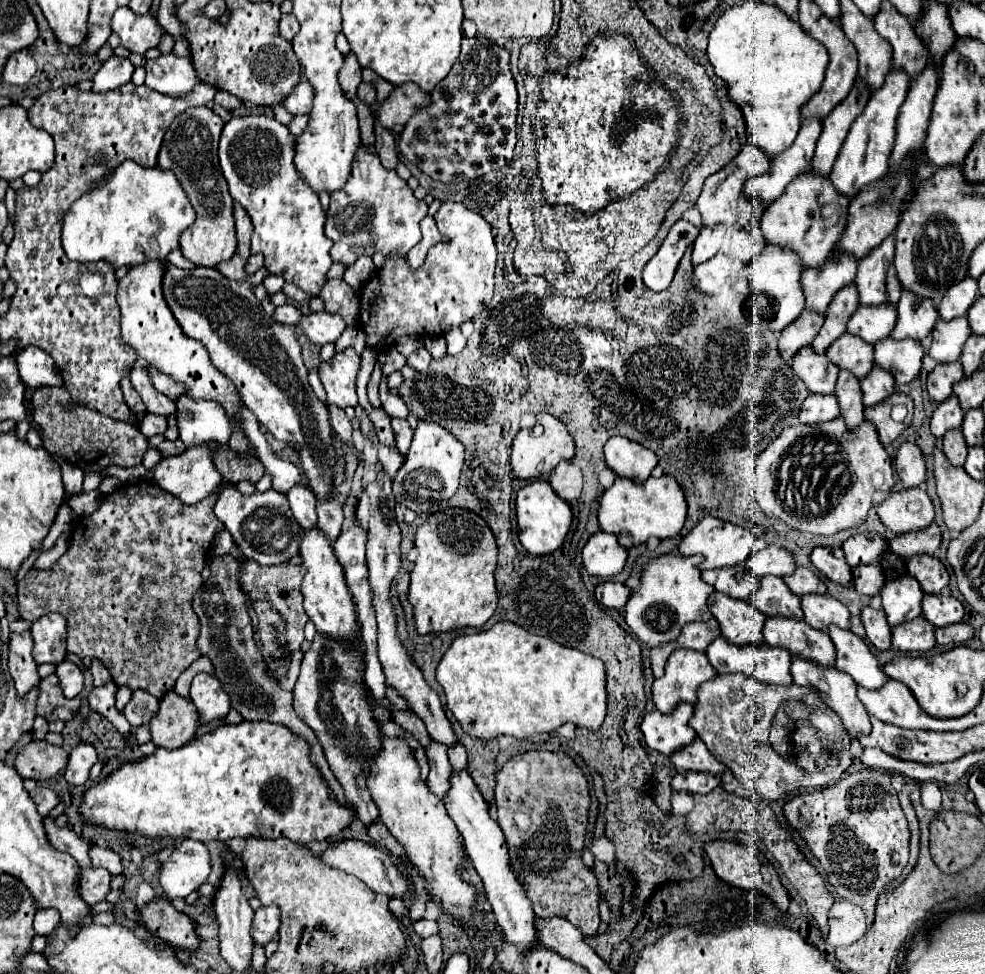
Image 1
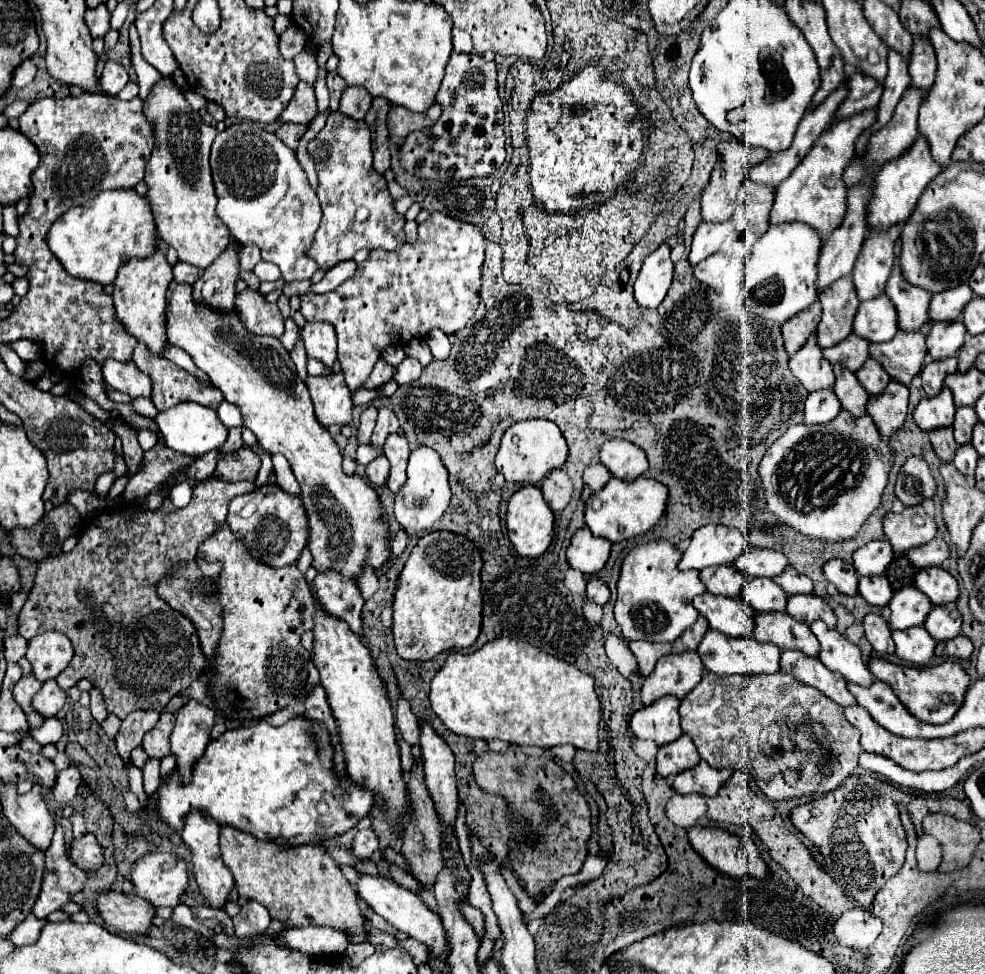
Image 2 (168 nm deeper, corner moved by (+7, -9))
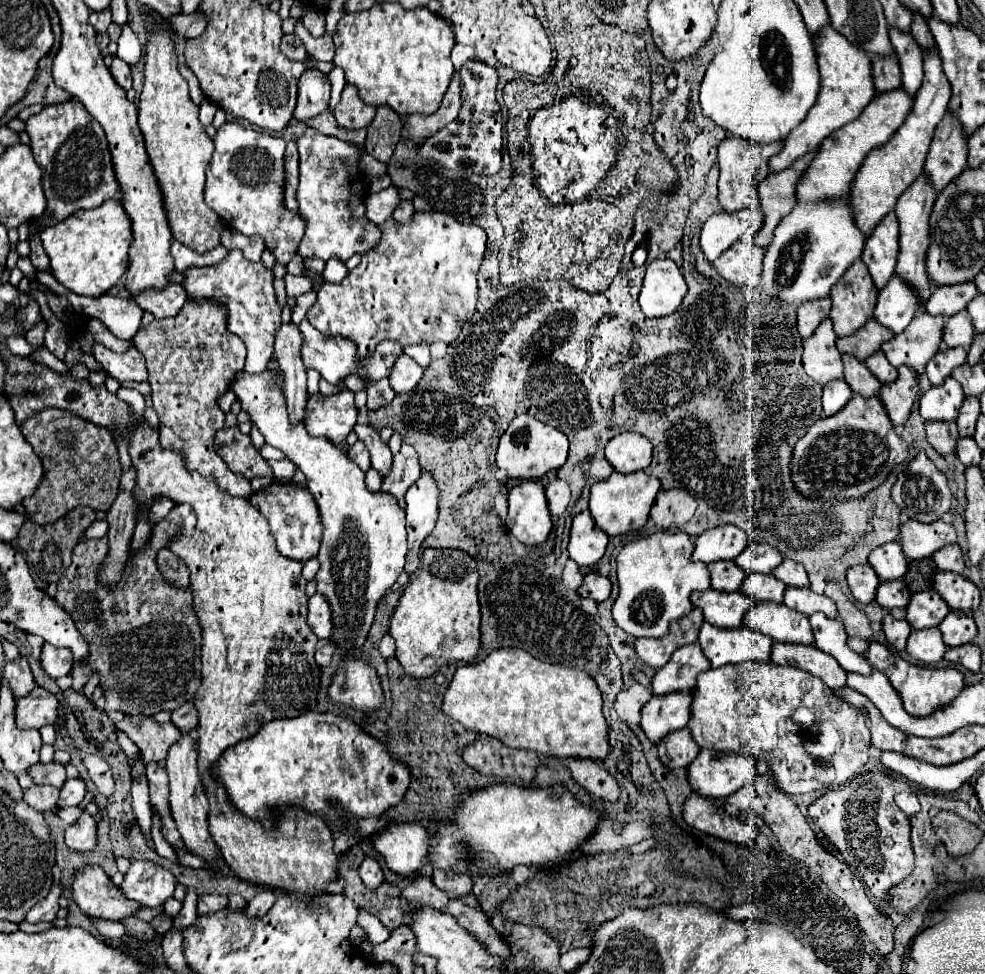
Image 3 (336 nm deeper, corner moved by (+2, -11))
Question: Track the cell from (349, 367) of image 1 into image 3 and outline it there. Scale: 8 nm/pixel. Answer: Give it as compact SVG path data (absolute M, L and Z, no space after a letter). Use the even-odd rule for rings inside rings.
M343 389L331 397L315 395L307 401L305 427L309 435L325 437L339 445L353 431L357 421L357 409L353 403L353 391Z

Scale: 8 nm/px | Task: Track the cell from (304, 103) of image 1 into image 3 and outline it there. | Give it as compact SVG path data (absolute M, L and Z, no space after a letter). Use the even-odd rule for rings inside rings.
M305 69L299 79L299 97L295 107L295 119L305 123L307 119L323 113L329 105L331 83L329 79L315 69Z

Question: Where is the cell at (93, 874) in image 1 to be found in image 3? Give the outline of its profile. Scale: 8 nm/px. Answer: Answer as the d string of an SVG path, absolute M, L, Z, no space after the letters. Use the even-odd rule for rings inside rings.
M53 885L51 893L49 893L43 901L39 901L35 907L31 907L31 911L27 913L25 919L31 921L31 923L53 921L55 915L57 915L57 911L59 911L59 903L57 903L59 895L61 895L61 887L59 887L59 885Z

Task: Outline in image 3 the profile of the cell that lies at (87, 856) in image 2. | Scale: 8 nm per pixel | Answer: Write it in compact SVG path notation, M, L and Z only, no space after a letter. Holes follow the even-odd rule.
M87 811L81 813L81 817L77 819L75 825L67 827L65 843L67 843L67 847L81 851L81 853L91 851L95 847L95 843L97 843L97 823Z

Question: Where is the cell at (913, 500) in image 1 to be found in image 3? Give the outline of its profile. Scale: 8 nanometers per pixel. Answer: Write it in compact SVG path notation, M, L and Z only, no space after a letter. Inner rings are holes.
M907 521L901 527L901 545L909 559L925 559L945 545L957 543L955 527L943 521L933 521L929 525Z

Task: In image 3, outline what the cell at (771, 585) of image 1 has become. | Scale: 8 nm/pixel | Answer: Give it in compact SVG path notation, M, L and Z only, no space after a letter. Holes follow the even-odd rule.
M749 573L741 585L743 593L747 593L753 601L783 601L783 591L785 583L775 579L773 575L763 575L763 573Z

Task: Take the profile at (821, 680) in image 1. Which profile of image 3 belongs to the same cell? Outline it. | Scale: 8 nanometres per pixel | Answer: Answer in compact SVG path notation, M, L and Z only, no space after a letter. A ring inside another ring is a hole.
M773 643L771 661L777 665L791 665L809 671L815 677L821 677L823 683L831 689L843 687L847 673L831 659L831 655L823 655L813 645L795 645L795 643Z

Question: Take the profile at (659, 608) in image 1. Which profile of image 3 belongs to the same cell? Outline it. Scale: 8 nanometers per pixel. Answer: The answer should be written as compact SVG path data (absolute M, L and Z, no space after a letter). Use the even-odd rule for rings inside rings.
M653 533L643 539L635 539L627 543L617 555L617 579L619 579L619 595L613 603L613 619L615 623L633 637L663 637L669 631L669 623L673 619L685 617L693 605L689 601L691 591L709 589L709 571L705 563L691 561L695 545L687 533Z

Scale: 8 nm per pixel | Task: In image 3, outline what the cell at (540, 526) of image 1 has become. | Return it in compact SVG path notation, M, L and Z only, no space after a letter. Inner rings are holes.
M523 481L507 493L509 509L503 525L525 545L541 545L551 531L545 489L537 481Z

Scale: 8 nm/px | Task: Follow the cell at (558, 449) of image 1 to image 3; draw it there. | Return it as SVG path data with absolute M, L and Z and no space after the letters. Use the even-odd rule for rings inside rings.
M517 415L499 439L497 467L505 469L507 475L513 479L539 479L547 471L559 469L565 463L567 449L569 449L569 441L561 431L537 421L535 417Z

